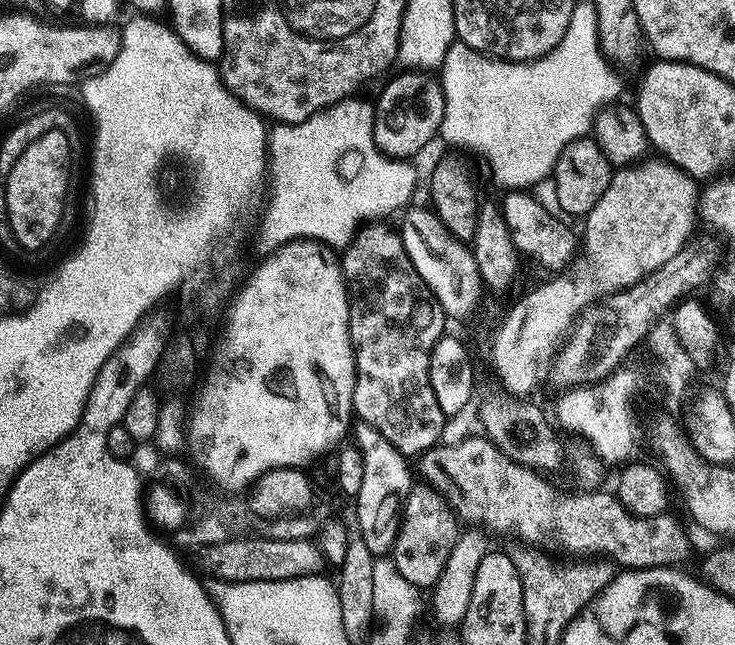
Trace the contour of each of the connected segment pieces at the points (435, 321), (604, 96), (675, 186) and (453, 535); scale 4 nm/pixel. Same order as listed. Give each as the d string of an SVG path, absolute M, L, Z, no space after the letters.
M384 222L365 223L352 243L342 252L342 267L344 270L344 279L348 286L348 294L350 303L350 338L352 339L352 348L356 352L356 385L354 386L354 398L352 406L355 415L359 417L363 423L370 425L374 430L378 430L378 434L382 434L382 438L386 438L386 442L390 442L398 451L406 458L419 457L420 453L425 452L427 448L435 448L441 443L441 436L444 430L446 417L442 406L438 406L438 398L434 398L434 386L430 386L430 354L434 350L434 346L445 335L446 317L444 309L440 303L436 301L436 297L432 295L432 291L425 286L422 278L414 270L414 266L410 262L410 258L406 254L406 246L402 242L399 231L395 227L387 228Z
M584 2L577 3L576 9L572 11L570 18L570 26L566 30L566 34L562 38L562 42L558 42L558 46L554 50L550 50L550 54L546 54L537 60L527 62L513 62L510 60L498 60L494 56L486 56L483 52L474 50L470 46L459 42L452 43L448 51L446 51L445 60L441 62L438 69L440 87L444 90L444 117L440 123L439 139L445 140L448 144L458 144L462 148L474 148L480 152L488 162L489 168L492 170L492 180L498 187L503 190L528 190L543 179L551 177L556 170L556 163L562 154L562 150L566 150L566 146L572 140L585 139L592 131L592 123L596 117L596 113L605 105L617 99L616 96L620 92L620 80L616 77L616 72L608 64L603 52L600 51L600 35L598 34L598 26L596 25L596 6L595 3Z
M656 158L658 160L641 159L639 162L631 166L620 166L613 171L612 180L606 186L606 190L602 194L602 198L598 198L598 202L583 217L584 236L582 232L582 250L588 255L588 264L597 273L598 279L608 284L612 282L613 287L625 288L631 287L638 283L644 277L650 275L654 270L658 270L658 266L662 266L666 262L670 262L670 258L674 258L674 254L678 254L689 243L690 237L693 235L692 227L698 224L698 205L700 203L700 192L698 191L697 181L691 176L686 175L681 168L674 165L665 158Z
M416 482L408 491L408 497L404 499L400 533L396 536L396 545L392 547L390 557L396 564L398 572L416 589L428 590L442 574L456 540L461 536L461 521L452 511L452 505L444 493L427 482Z

